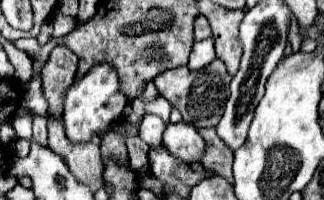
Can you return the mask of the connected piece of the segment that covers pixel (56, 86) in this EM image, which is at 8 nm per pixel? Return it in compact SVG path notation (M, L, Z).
M65 45L55 47L51 51L49 63L43 67L43 73L41 73L43 91L45 91L45 97L49 101L49 113L47 115L61 117L63 93L73 83L75 71L77 71L77 55L71 49L67 49Z

